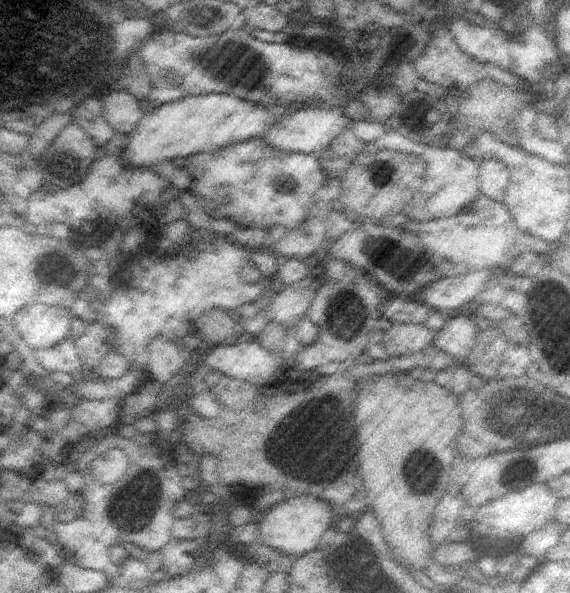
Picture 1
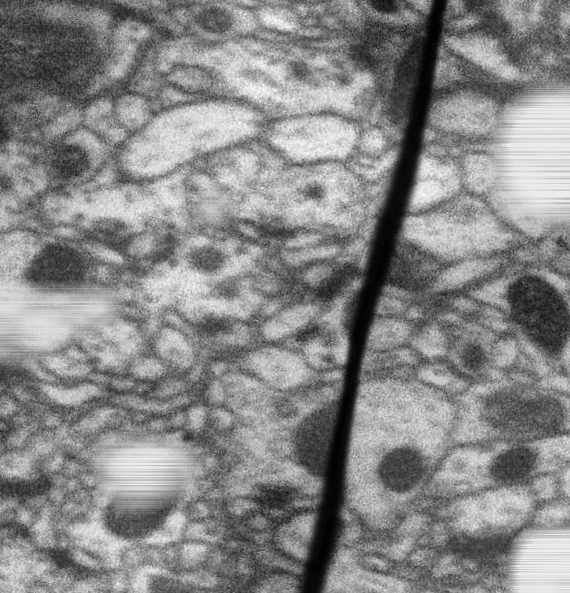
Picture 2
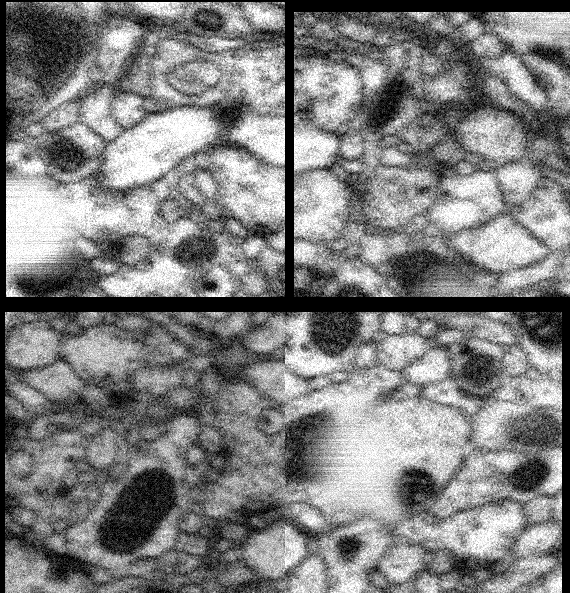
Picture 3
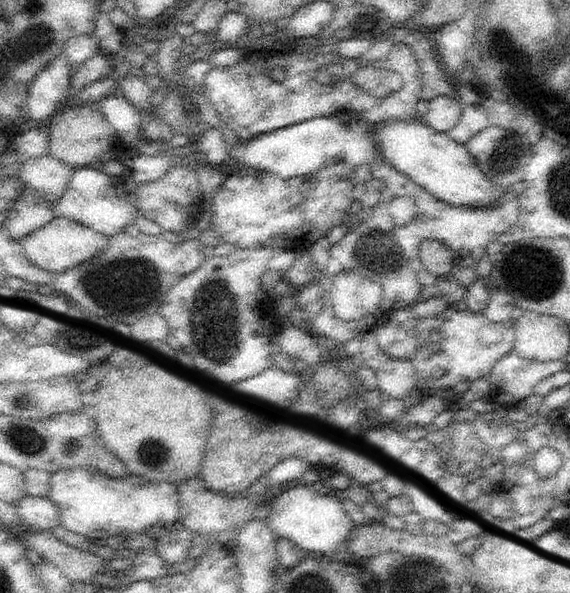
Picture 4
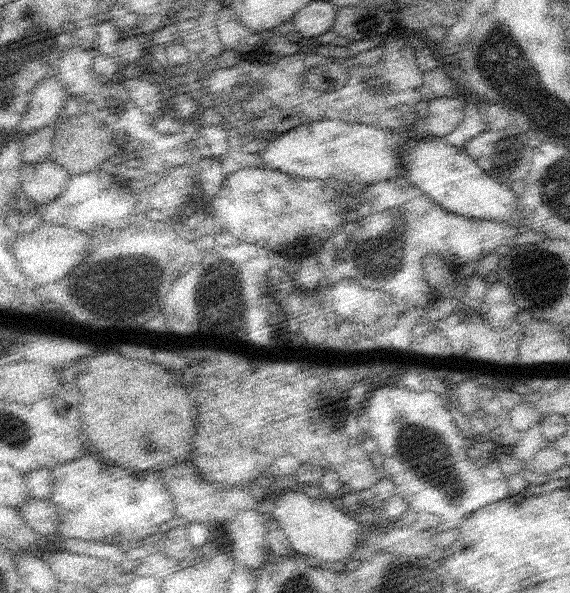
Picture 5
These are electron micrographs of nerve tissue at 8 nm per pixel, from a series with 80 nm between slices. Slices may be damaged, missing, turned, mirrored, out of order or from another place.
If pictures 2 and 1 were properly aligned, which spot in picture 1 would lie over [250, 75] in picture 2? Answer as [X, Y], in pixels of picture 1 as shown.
[237, 72]

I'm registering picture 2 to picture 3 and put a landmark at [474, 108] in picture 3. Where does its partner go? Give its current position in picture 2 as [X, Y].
[446, 92]

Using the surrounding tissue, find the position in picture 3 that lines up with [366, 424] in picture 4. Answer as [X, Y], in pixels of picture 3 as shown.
[196, 415]

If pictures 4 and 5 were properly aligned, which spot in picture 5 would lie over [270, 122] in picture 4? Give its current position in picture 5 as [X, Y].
[275, 122]

